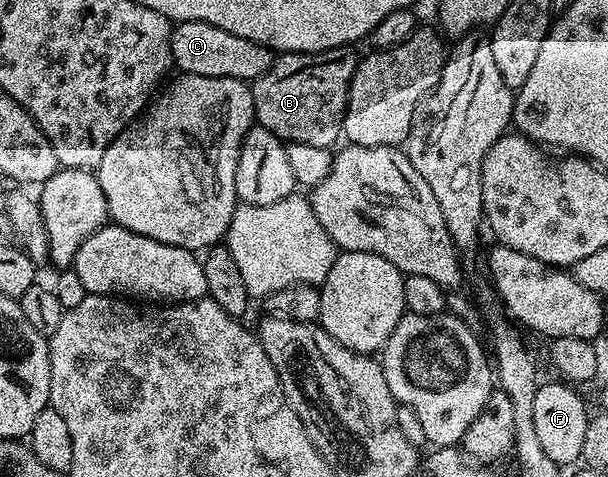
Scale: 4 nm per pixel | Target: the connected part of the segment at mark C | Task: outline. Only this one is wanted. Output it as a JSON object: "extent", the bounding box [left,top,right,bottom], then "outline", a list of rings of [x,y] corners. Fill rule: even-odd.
{"extent":[171,22,275,80],"outline":[[[179,22],[173,26],[171,56],[173,66],[179,68],[181,74],[256,80],[259,75],[269,71],[275,54],[257,42],[243,40],[243,36],[235,36],[235,32],[223,32],[223,28],[215,28],[215,24]]]}

